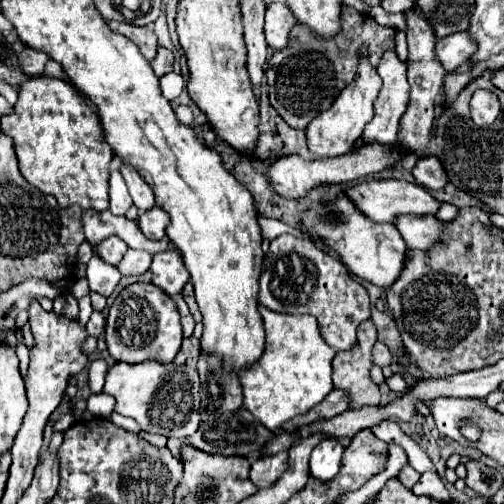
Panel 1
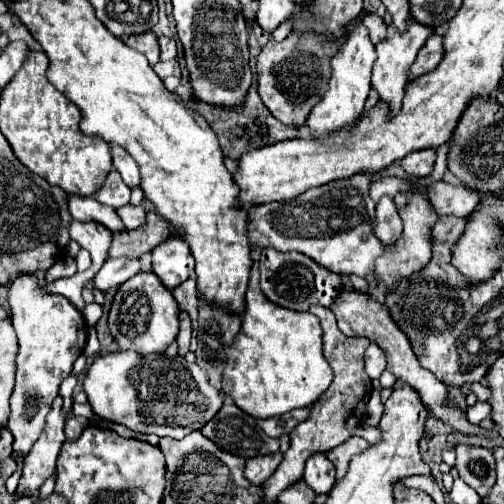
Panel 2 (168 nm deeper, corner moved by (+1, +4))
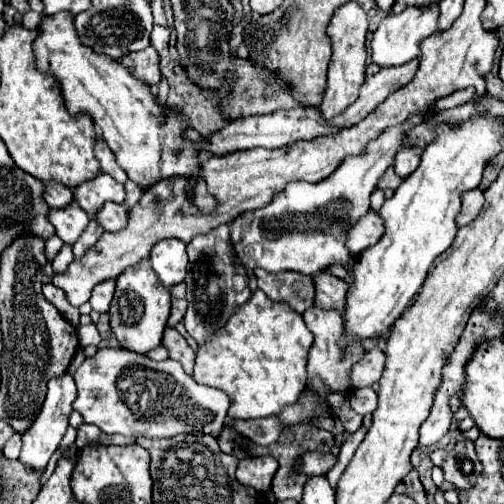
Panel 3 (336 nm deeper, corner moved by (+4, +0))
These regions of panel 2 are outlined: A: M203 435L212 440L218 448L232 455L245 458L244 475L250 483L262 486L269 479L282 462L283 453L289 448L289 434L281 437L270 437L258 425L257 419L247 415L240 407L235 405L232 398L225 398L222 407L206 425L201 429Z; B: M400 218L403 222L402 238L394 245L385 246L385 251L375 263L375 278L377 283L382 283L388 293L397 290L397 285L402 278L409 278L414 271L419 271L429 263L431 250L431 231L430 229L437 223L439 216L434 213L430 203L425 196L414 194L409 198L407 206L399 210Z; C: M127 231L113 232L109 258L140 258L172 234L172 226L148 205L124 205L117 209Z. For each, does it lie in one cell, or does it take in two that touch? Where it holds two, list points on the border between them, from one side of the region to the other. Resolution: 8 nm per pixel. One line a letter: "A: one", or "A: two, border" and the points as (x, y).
A: two, border (282, 454), (280, 452), (272, 452), (246, 459)
B: one
C: two, border (149, 208), (146, 211), (146, 222), (127, 230)

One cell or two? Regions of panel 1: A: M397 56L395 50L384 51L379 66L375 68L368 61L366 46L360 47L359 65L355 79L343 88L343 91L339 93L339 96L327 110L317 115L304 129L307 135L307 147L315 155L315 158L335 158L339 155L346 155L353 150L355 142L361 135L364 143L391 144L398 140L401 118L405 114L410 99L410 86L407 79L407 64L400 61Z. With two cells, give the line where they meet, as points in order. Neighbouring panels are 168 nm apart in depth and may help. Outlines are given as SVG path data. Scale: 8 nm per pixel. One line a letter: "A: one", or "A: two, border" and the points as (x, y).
A: two, border (376, 67), (381, 79), (381, 85), (372, 104), (372, 117), (364, 126), (362, 134)

